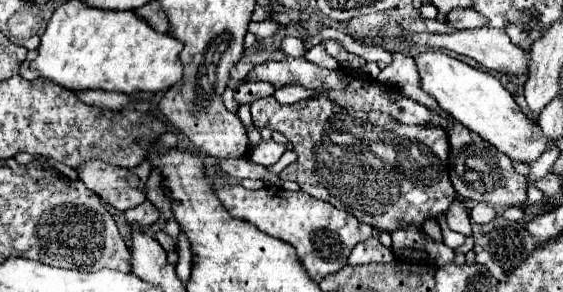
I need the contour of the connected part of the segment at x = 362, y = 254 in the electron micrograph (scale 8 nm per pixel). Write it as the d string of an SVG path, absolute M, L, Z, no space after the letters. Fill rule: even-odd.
M368 238L356 244L356 248L350 254L348 264L370 264L370 262L382 264L382 262L392 262L392 260L394 260L394 254L390 248L384 248L378 238Z

